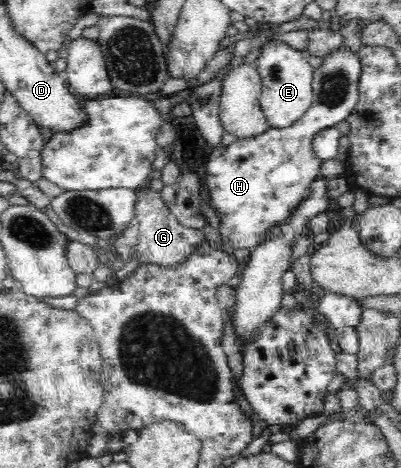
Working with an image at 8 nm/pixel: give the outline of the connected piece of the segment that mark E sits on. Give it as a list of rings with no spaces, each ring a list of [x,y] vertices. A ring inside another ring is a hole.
[[[281,41],[270,42],[262,48],[256,63],[262,78],[259,108],[263,111],[264,126],[269,131],[278,131],[298,123],[299,119],[309,110],[314,98],[313,67],[309,65],[302,51],[291,48]]]

